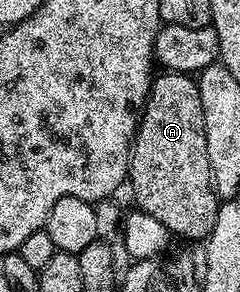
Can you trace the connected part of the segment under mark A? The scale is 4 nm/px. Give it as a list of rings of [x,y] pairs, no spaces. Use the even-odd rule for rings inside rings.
[[[162,73],[154,77],[149,97],[139,114],[137,133],[133,135],[133,148],[129,152],[128,185],[133,185],[133,198],[144,214],[155,216],[159,224],[168,228],[170,235],[181,238],[208,238],[215,228],[219,199],[213,186],[211,160],[207,160],[207,128],[203,120],[203,100],[196,81],[187,74]]]

